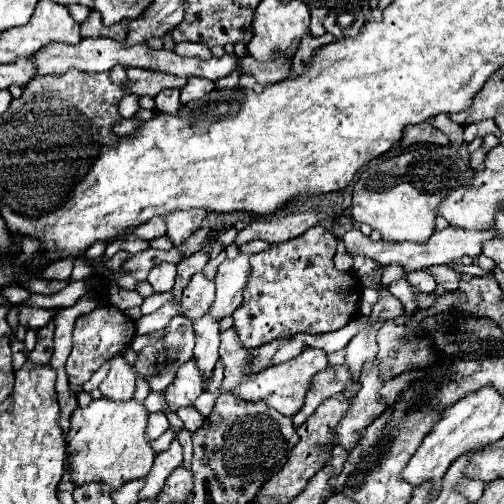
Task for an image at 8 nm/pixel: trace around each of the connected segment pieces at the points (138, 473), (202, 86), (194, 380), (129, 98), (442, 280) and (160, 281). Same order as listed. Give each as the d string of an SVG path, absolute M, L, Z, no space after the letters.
M101 398L93 400L87 408L77 408L71 416L71 428L65 440L65 462L73 484L81 486L93 480L101 480L103 484L109 484L111 490L117 490L121 484L125 484L125 480L147 476L155 458L151 442L145 438L147 414L149 412L145 406L135 400L113 402Z
M189 78L185 88L181 88L181 104L187 104L191 100L199 100L205 94L209 94L215 88L215 84L211 80L205 78Z
M189 360L187 364L183 364L173 380L173 384L167 388L165 392L165 400L167 400L167 410L169 412L177 412L179 408L185 406L193 406L193 402L199 398L199 394L203 392L203 384L201 384L201 374L195 366L193 360Z
M127 94L127 96L121 98L121 102L119 102L119 114L121 114L121 118L133 118L137 110L139 110L139 98L137 96Z
M433 266L433 268L427 268L427 272L437 280L437 284L445 292L453 292L459 286L459 272L449 266Z
M159 264L149 272L147 282L153 286L153 292L167 292L173 288L175 282L175 266L173 264Z

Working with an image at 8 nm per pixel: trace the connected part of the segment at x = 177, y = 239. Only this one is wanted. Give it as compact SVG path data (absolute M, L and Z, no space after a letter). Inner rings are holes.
M187 210L187 212L173 212L167 216L167 236L175 246L179 246L185 238L189 238L205 218L205 210Z

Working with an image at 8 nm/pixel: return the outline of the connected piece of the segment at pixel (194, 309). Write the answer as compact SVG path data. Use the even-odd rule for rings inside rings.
M201 272L191 278L187 288L183 290L183 306L181 314L189 320L197 320L197 316L203 316L209 306L215 300L215 282L207 280Z

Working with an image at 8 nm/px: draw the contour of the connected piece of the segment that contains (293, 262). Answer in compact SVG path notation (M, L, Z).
M313 226L303 236L273 244L269 250L249 258L249 288L245 288L243 306L233 314L237 334L245 348L255 348L255 344L277 338L291 338L299 332L321 334L339 330L359 316L361 278L353 270L339 272L333 266L335 246L337 240L329 230Z

